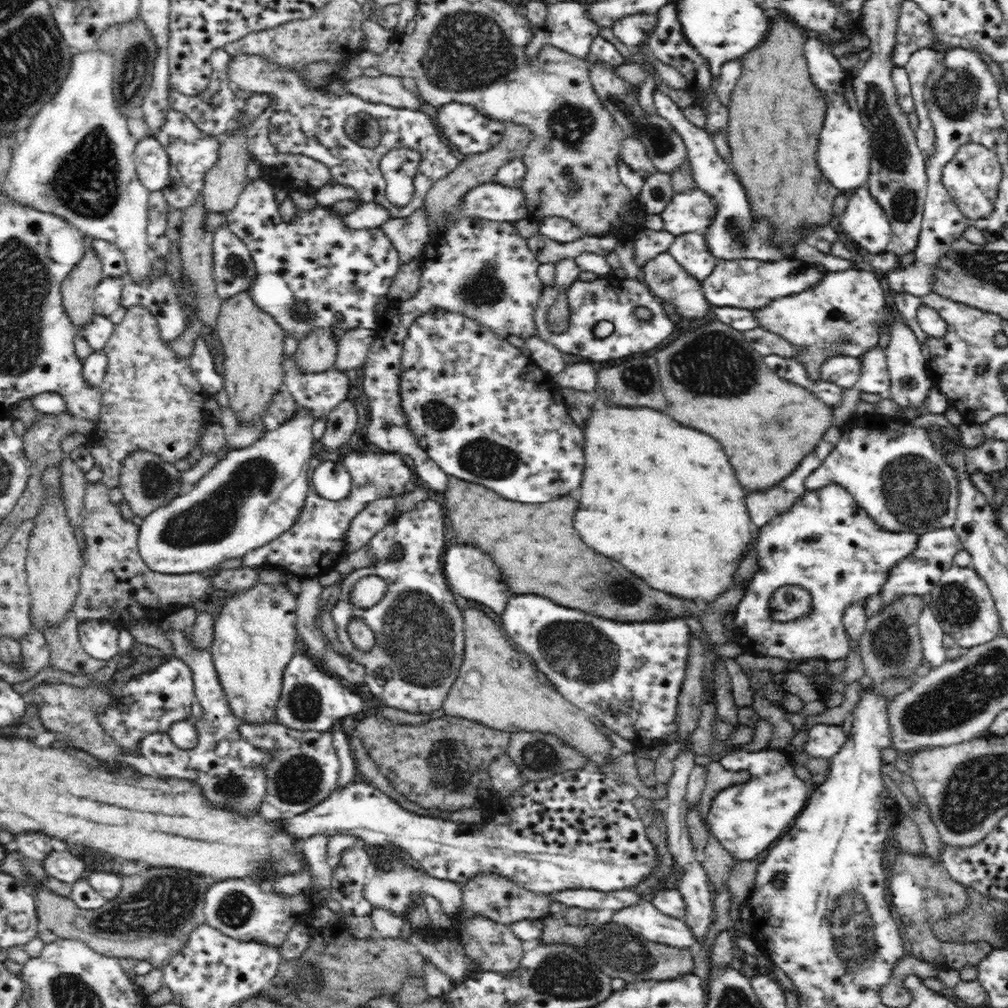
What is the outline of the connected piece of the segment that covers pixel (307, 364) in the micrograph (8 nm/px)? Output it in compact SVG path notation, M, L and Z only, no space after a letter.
M314 330L308 338L300 340L294 355L296 367L302 375L331 373L336 362L337 343L325 330Z

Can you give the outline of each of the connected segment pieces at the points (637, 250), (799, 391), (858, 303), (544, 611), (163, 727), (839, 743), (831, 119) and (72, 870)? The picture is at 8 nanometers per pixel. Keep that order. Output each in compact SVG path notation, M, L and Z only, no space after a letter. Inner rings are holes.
M642 228L634 237L634 265L638 269L644 269L644 266L662 252L668 253L670 244L674 242L673 235L663 231L654 231L650 228Z
M712 319L712 324L676 338L676 342L672 342L668 348L656 352L656 362L664 396L670 404L666 414L680 424L688 424L690 428L708 432L712 438L716 438L724 446L732 466L738 472L738 480L742 482L742 486L746 486L749 493L766 492L768 488L780 484L797 467L796 464L800 464L800 460L808 456L812 448L816 448L820 438L835 424L833 407L822 402L808 388L782 380L772 370L768 370L762 362L762 356L754 348L748 350L744 333L718 320ZM714 386L738 386L744 390L738 392L736 388L728 394L718 394L714 392ZM776 416L782 416L782 426L770 422Z
M864 268L850 269L842 272L828 272L824 278L820 280L820 284L814 289L806 290L795 296L786 296L778 298L773 304L767 308L756 310L760 326L772 332L786 337L790 343L794 343L798 347L800 354L796 356L799 362L802 362L814 379L820 379L818 368L824 360L828 360L835 354L837 350L839 354L846 354L854 358L859 357L869 348L878 347L880 340L880 326L884 324L885 309L885 292L886 287L882 280L872 272L866 271Z
M524 594L524 596L512 596L506 604L504 612L501 612L502 628L504 628L505 634L510 638L510 641L514 644L515 649L521 650L526 654L535 665L537 670L540 670L542 674L546 675L546 678L553 684L553 688L558 691L566 700L569 700L571 704L574 704L577 708L585 710L585 712L597 723L604 725L608 731L612 731L615 735L619 735L620 738L631 742L637 749L648 750L658 743L666 742L668 738L674 738L678 740L681 736L681 727L678 725L678 696L680 696L680 690L688 678L688 662L690 662L690 636L691 632L684 620L679 617L673 617L672 620L664 621L615 621L606 620L606 618L598 618L598 616L592 616L588 612L580 612L580 610L574 610L574 608L562 608L542 596L536 596L536 594Z
M169 658L151 672L132 676L121 688L121 700L107 706L101 727L107 736L128 755L140 756L141 743L153 733L165 734L176 722L192 720L189 704L195 700L190 669L176 658Z
M818 725L809 731L806 742L797 748L808 758L827 758L830 760L846 742L846 735L842 725Z
M808 40L804 44L804 54L808 60L812 84L816 84L816 88L820 90L826 107L823 128L819 134L816 164L820 164L820 172L824 174L824 178L845 194L867 184L871 163L871 137L861 120L860 107L849 70L846 70L839 63L839 59L816 40Z
M68 851L53 852L41 863L49 876L71 885L80 880L86 870L86 863Z

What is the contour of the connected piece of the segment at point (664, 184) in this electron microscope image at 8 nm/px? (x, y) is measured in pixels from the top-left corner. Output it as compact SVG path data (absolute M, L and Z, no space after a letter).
M658 171L646 178L638 198L646 214L660 215L674 195L671 173Z

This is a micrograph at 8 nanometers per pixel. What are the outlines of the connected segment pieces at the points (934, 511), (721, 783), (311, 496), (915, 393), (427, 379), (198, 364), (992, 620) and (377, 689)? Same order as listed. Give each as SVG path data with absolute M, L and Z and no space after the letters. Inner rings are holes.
M870 414L870 428L864 424L849 424L844 428L840 442L823 460L818 468L806 478L808 491L824 488L828 484L839 484L844 487L877 526L886 531L908 531L918 535L948 528L953 525L958 508L958 476L946 459L947 453L941 448L942 438L956 439L959 442L957 427L953 428L917 428L903 424L894 418L884 418Z
M720 761L711 762L707 764L708 775L707 782L704 786L704 792L702 793L699 808L702 812L702 817L705 820L705 814L708 812L712 798L716 796L717 792L720 792L726 786L730 784L740 784L740 782L746 782L747 776L743 773L734 773L729 770L725 770Z
M372 451L366 452L366 454L348 454L344 458L344 466L351 478L351 487L346 498L342 500L328 500L322 496L315 489L314 486L310 486L308 489L308 496L304 502L304 509L297 518L296 524L292 525L292 528L288 529L288 532L284 532L282 536L276 537L272 542L264 544L243 554L240 557L240 568L254 568L260 570L261 568L268 567L282 567L289 573L302 578L303 574L306 577L320 577L324 572L330 572L330 568L334 566L334 562L338 558L344 558L343 548L344 546L344 532L348 530L350 521L357 516L360 511L365 508L370 500L376 500L384 495L396 495L405 492L405 484L412 478L412 470L404 461L403 454L401 453L388 453L388 454L372 454Z
M892 314L890 326L892 326L892 336L890 336L888 346L884 349L891 378L890 398L901 408L921 408L928 400L928 392L934 387L927 372L925 356L914 333L901 318L898 320L896 314Z
M439 311L434 314L426 314L416 319L408 328L408 336L404 340L403 372L400 381L400 395L402 395L402 407L408 418L409 430L420 447L436 461L436 464L448 474L458 479L481 484L490 490L494 490L500 496L516 502L528 502L528 504L540 504L554 498L560 498L564 494L570 494L580 488L580 480L584 474L584 431L576 425L565 403L564 397L558 389L556 381L548 372L536 365L532 355L524 356L522 351L512 345L507 339L492 334L476 320L470 320L460 313Z
M205 336L196 338L193 351L189 356L192 373L203 385L203 389L210 395L222 390L224 378L218 375L215 370L212 356L204 342Z
M954 565L946 569L933 586L928 604L939 622L944 635L948 635L958 646L972 648L1002 635L1000 617L988 585L972 566Z
M425 499L416 504L414 508L410 510L404 510L400 512L398 516L395 516L382 530L379 530L367 544L367 551L370 555L370 564L367 566L362 566L361 568L352 570L348 574L342 575L341 580L339 581L339 586L352 586L355 580L358 580L361 576L374 575L379 576L384 579L384 582L387 584L386 596L375 604L372 608L354 608L350 607L350 604L346 604L346 600L342 598L334 608L331 608L331 617L334 618L335 627L337 636L339 640L342 640L344 650L347 652L347 657L356 664L361 664L365 668L366 673L366 684L368 690L374 697L380 699L387 706L392 706L393 708L403 710L410 714L421 714L421 713L430 713L434 710L442 708L444 697L447 696L451 686L454 684L456 677L459 674L459 670L462 666L462 660L464 660L464 613L456 605L456 600L452 595L452 591L449 589L448 583L444 576L444 561L442 561L442 554L446 550L446 527L444 527L444 508L441 508L441 505L436 502L434 499ZM352 620L361 620L373 633L374 633L374 642L369 649L360 649L356 647L354 641L350 638L350 633L348 633L348 624Z

